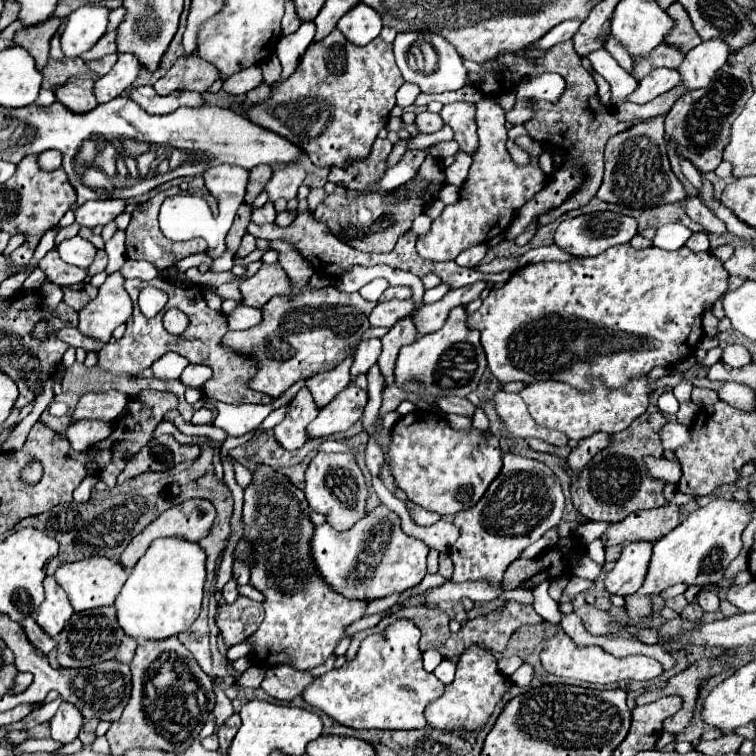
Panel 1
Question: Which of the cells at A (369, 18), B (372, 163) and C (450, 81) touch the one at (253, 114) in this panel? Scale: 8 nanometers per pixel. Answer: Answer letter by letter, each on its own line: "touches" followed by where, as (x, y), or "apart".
A: touches (353, 42)
B: touches (356, 159)
C: touches (396, 63)

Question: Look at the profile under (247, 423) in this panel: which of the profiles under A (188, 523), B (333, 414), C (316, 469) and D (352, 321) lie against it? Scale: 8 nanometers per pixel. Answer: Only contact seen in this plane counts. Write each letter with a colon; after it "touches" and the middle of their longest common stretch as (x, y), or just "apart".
A: apart
B: apart
C: apart
D: touches (291, 385)

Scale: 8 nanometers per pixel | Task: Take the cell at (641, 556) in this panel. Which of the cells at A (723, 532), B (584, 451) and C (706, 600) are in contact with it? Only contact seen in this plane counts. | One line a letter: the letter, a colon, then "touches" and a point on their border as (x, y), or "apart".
A: touches (646, 573)
B: apart
C: apart

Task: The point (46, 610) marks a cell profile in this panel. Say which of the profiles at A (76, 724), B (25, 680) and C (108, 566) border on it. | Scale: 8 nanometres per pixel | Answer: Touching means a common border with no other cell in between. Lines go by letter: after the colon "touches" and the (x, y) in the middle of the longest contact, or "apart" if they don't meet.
A: apart
B: apart
C: touches (65, 591)

